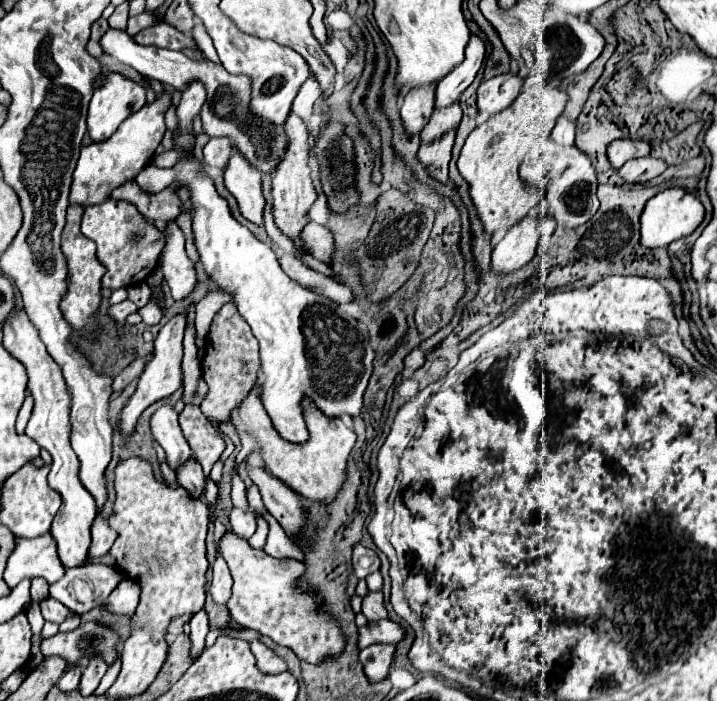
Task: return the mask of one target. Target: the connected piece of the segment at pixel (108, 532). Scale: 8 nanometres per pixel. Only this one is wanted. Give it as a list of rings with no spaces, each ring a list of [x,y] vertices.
[[[96,518],[92,524],[92,546],[89,549],[89,555],[93,558],[108,554],[116,540],[116,532],[108,528],[106,518]]]

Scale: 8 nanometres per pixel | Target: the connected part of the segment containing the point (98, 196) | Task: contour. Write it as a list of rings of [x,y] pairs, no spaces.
[[[162,94],[156,98],[154,104],[144,106],[140,112],[132,114],[128,120],[120,124],[120,128],[104,142],[92,142],[88,146],[82,146],[80,158],[74,170],[74,180],[70,186],[70,206],[80,204],[80,206],[92,206],[92,204],[102,204],[110,198],[112,190],[122,186],[124,182],[130,182],[138,176],[138,172],[150,164],[154,150],[158,148],[166,124],[164,124],[164,112],[170,106],[170,94]]]

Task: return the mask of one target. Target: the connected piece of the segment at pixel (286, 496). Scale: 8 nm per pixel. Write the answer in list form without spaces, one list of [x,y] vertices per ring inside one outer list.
[[[250,462],[246,464],[246,470],[252,482],[260,488],[268,512],[282,524],[288,536],[296,534],[304,524],[304,500],[284,482],[274,478],[268,470],[256,468]]]

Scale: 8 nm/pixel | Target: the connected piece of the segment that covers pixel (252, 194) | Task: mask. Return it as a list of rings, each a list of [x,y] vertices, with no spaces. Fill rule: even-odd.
[[[232,148],[228,166],[224,170],[224,182],[230,194],[238,200],[240,212],[250,222],[262,224],[264,196],[262,196],[262,172],[258,172],[240,150]]]

